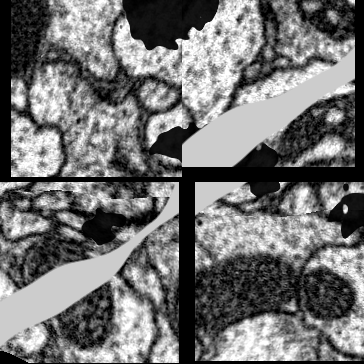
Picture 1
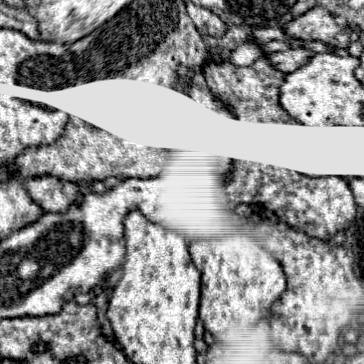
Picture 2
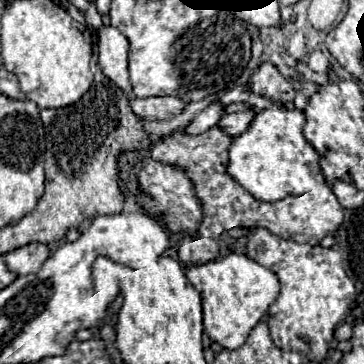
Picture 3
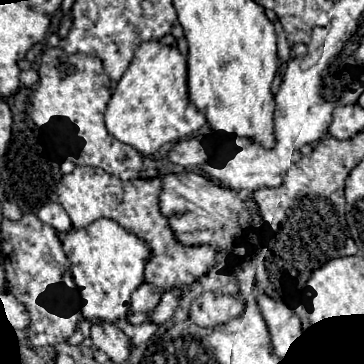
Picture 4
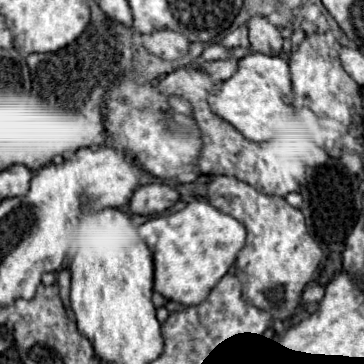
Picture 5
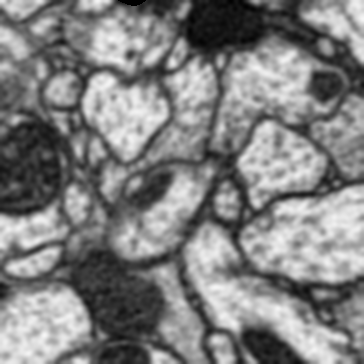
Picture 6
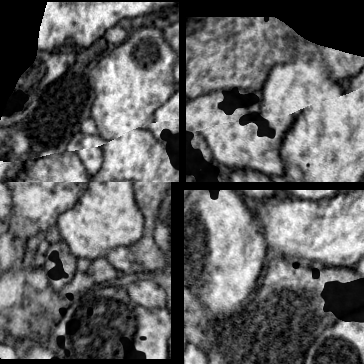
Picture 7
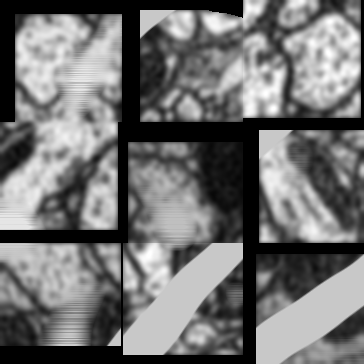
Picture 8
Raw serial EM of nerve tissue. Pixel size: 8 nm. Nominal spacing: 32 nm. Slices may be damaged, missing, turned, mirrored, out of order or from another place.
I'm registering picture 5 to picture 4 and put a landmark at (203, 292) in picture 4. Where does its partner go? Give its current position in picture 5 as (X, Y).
(171, 60)

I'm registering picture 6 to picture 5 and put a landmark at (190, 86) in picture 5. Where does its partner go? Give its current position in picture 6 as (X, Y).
(114, 179)

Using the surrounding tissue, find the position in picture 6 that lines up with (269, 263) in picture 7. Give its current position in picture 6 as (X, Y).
(170, 261)

